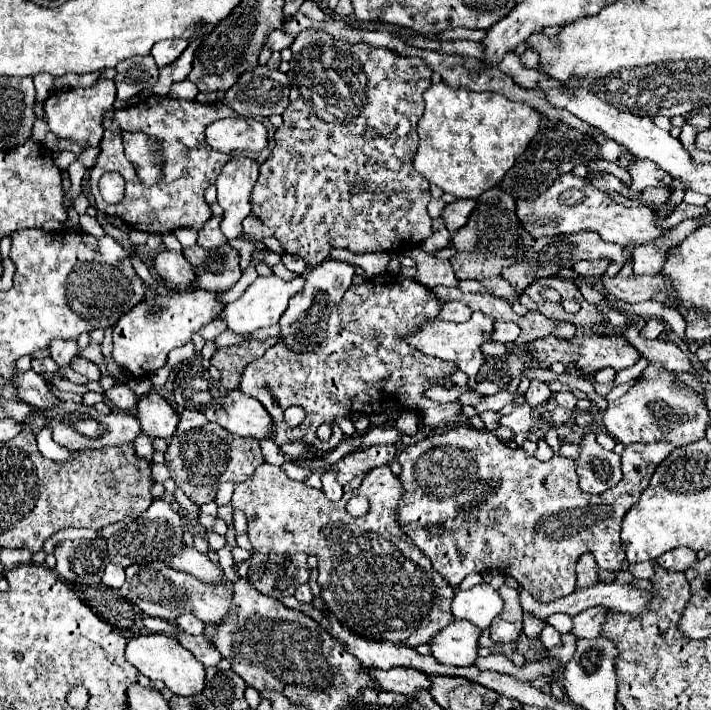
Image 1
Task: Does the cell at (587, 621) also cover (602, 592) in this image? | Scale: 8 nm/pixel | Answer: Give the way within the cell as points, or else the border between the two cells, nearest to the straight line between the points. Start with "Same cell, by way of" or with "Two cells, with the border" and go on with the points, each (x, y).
Two cells, with the border (573, 617), (591, 607), (601, 606), (608, 610)

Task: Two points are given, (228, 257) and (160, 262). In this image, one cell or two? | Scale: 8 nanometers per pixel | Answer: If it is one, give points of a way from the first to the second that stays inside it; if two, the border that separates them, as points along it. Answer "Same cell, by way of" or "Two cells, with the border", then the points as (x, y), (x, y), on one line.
Two cells, with the border (182, 252), (183, 255), (195, 266), (195, 269), (197, 270), (197, 276), (195, 281), (193, 281), (192, 286)

